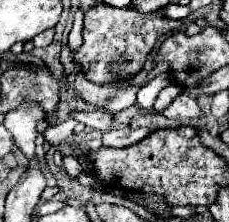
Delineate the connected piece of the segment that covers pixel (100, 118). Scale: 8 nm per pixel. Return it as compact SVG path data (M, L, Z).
M71 109L71 111L69 111L69 117L75 119L77 123L89 125L89 127L99 129L99 131L109 131L111 125L113 125L111 115L101 113L101 111L77 111L77 109Z

